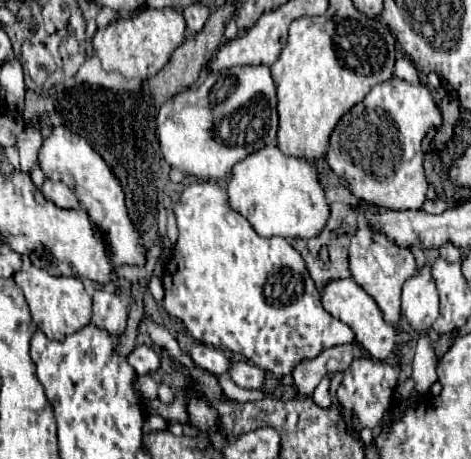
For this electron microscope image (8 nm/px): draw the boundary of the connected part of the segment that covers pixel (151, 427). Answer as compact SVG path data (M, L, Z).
M149 415L149 417L145 419L145 423L143 423L143 431L145 431L145 433L149 433L149 431L159 431L159 429L163 429L163 427L165 427L165 419L159 417L159 415Z

